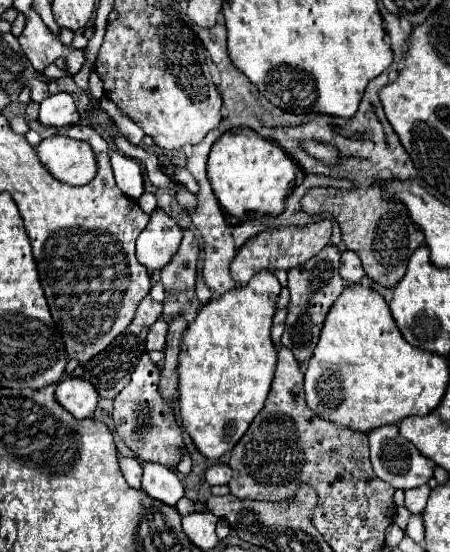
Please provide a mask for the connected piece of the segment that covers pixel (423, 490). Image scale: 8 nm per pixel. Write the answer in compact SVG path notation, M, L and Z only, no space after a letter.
M427 485L405 491L405 507L407 507L413 515L421 515L423 509L425 509L425 503L427 503L427 497L429 497L429 491L431 491L431 489L429 489Z

